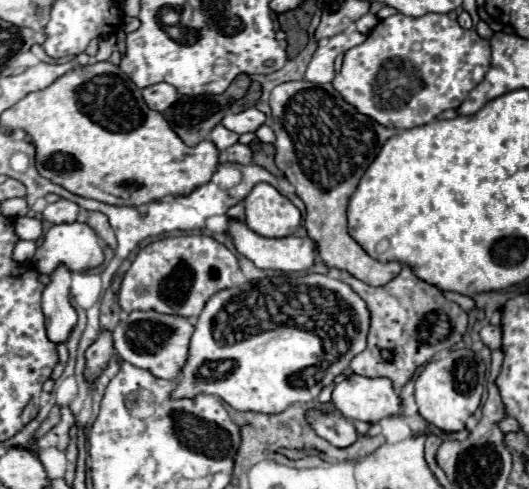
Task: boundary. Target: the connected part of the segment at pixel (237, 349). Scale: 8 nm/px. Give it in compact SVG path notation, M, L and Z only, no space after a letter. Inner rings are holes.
M306 274L306 276L298 276L298 278L294 278L294 276L272 276L272 278L248 282L248 284L242 284L242 286L234 286L234 288L228 288L228 290L220 290L218 294L214 294L208 300L202 314L198 316L196 330L194 330L194 336L190 340L190 356L188 356L188 362L182 370L182 376L176 380L178 386L176 386L172 396L174 398L186 398L186 396L192 398L200 392L216 394L226 404L230 404L232 408L242 410L242 412L252 410L252 412L264 412L264 414L278 414L278 412L286 410L292 404L302 404L302 402L314 400L324 386L334 382L334 378L348 368L350 360L366 348L368 328L370 328L370 312L368 312L364 300L360 296L356 296L346 282L342 282L338 278L332 278L328 274Z

